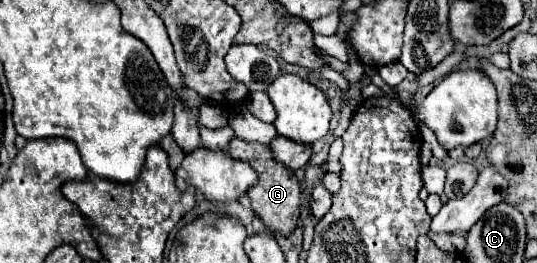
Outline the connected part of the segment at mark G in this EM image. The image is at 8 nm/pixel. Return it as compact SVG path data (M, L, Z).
M233 139L229 143L229 155L231 155L231 159L241 159L241 161L249 163L259 175L259 183L255 187L251 187L251 191L249 191L251 209L255 211L255 215L273 233L289 237L295 231L299 215L301 215L299 179L295 177L295 173L291 169L283 167L283 163L277 163L273 159L269 147L261 145L261 143L247 143L247 141L241 141L241 139Z

